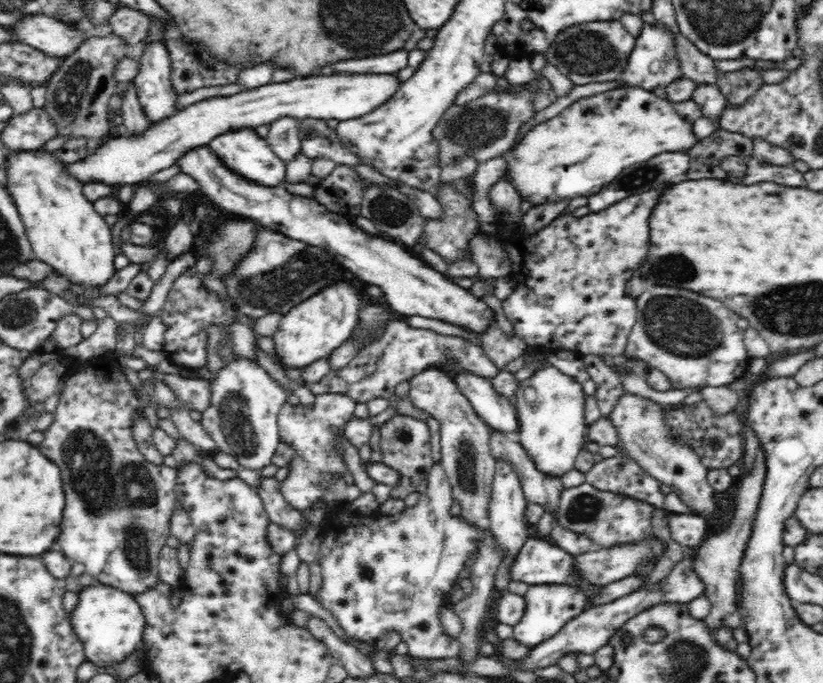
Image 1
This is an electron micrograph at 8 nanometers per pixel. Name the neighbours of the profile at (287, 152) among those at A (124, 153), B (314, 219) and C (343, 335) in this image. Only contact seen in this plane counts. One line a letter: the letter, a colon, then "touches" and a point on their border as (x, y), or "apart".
A: touches (283, 117)
B: apart
C: apart

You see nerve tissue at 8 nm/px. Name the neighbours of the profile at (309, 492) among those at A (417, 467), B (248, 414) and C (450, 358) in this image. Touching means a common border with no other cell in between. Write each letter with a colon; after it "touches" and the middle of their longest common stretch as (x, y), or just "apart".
A: apart
B: touches (277, 421)
C: touches (338, 393)

